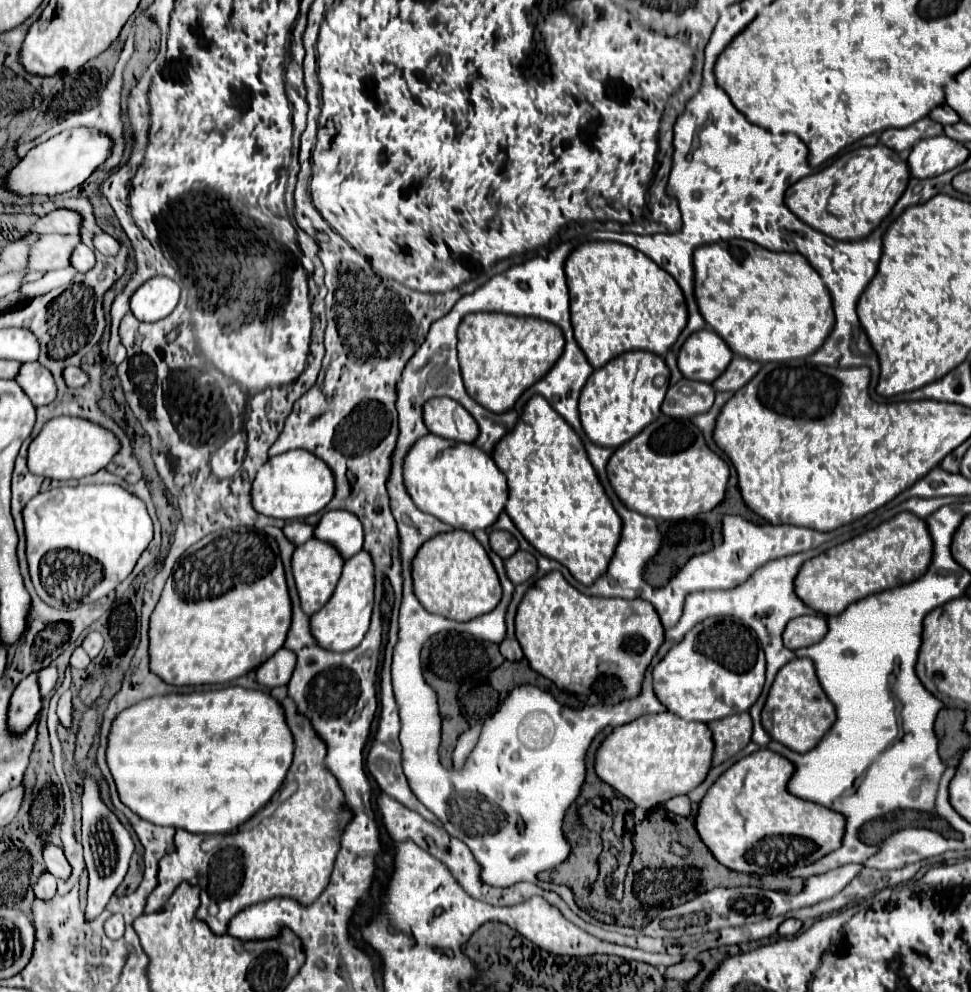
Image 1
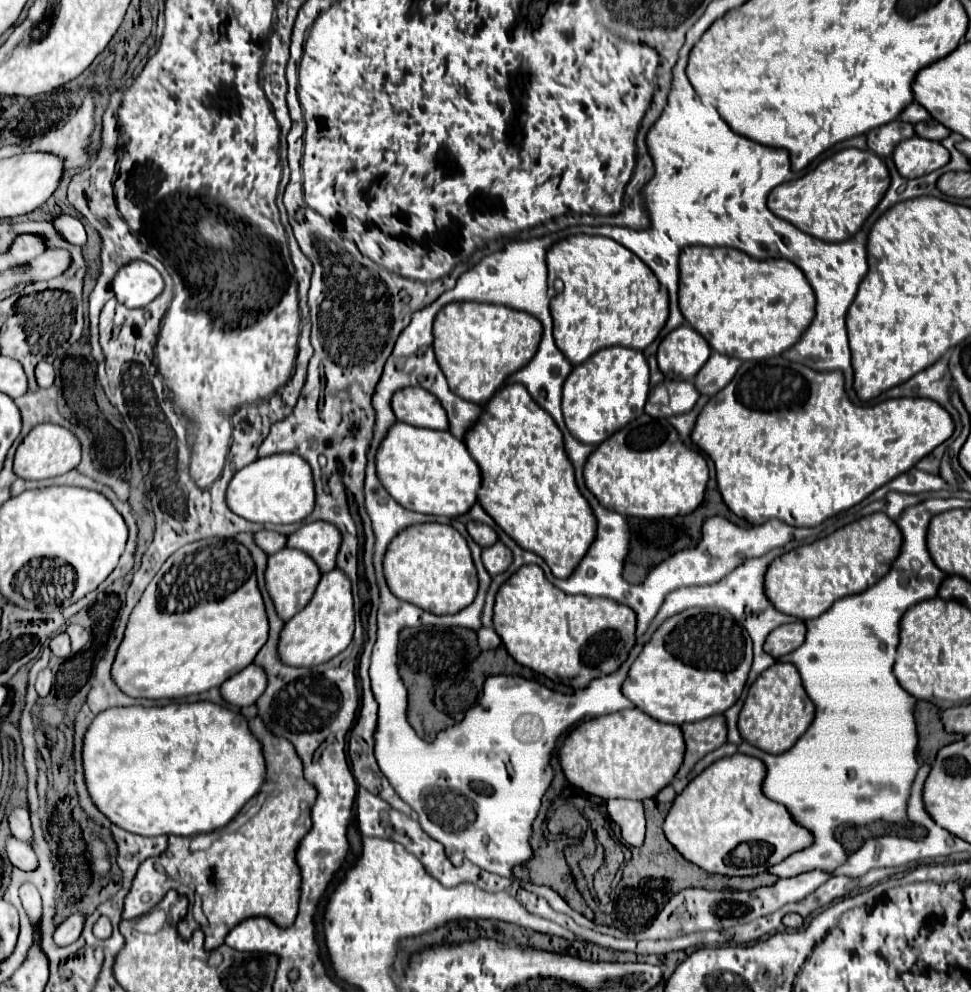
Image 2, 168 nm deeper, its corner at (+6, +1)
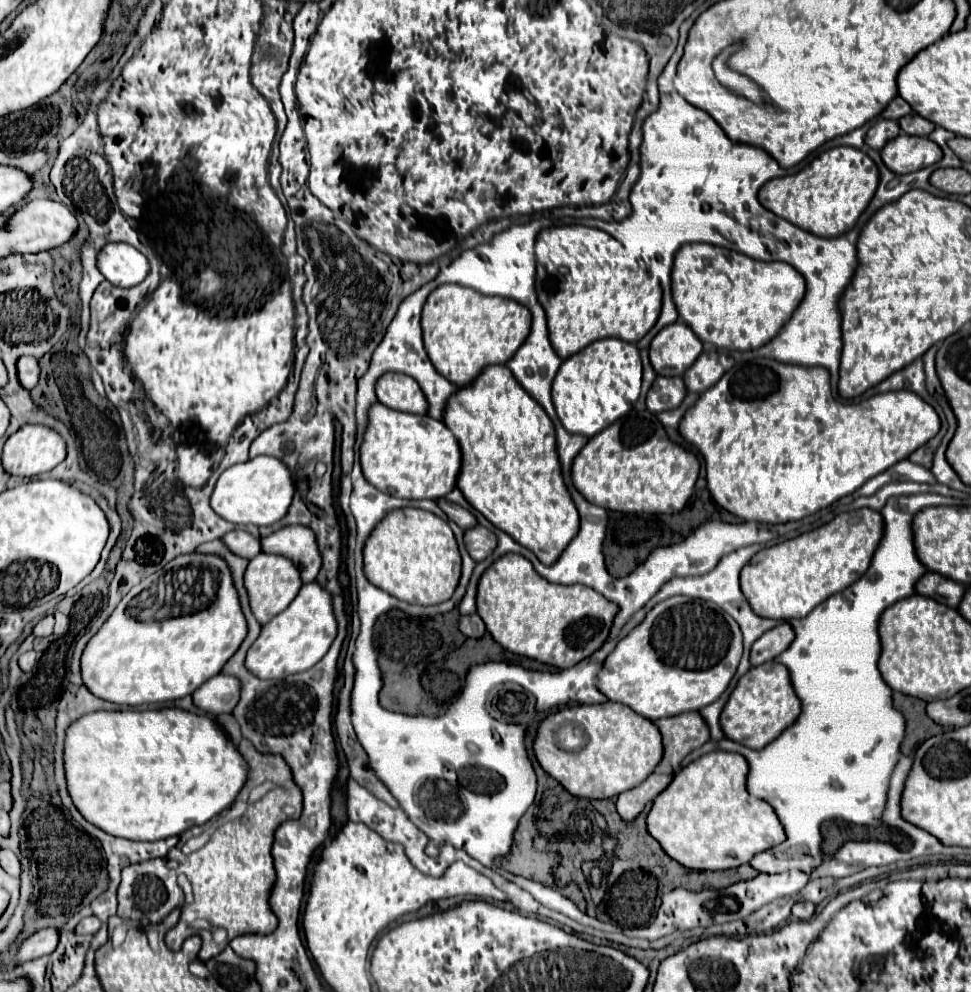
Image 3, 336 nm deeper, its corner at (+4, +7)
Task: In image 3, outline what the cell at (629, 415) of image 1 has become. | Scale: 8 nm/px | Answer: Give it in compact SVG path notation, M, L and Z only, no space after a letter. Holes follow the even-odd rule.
M599 339L565 359L553 379L551 399L561 425L569 433L593 437L619 417L627 415L641 391L641 357L633 343L621 339Z

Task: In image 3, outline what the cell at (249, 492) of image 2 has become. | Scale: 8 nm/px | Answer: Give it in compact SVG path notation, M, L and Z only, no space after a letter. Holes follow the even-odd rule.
M255 457L245 463L237 463L221 473L211 495L211 507L225 521L235 525L273 525L281 521L291 505L295 493L293 475L275 457Z

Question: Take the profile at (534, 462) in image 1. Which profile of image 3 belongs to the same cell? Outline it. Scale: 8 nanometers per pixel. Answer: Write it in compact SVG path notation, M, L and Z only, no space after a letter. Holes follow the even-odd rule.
M489 365L475 381L449 397L443 423L453 431L457 443L461 443L461 479L457 479L457 487L471 507L487 517L497 529L509 533L517 543L533 551L541 563L551 565L557 561L567 543L577 535L579 513L563 483L555 451L555 429L543 407L517 385L513 373L505 365Z

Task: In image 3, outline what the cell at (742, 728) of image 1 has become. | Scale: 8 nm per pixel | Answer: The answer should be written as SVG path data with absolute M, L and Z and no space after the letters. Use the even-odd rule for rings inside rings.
M695 711L677 717L657 719L653 723L663 737L663 759L655 767L657 773L675 775L685 755L689 755L689 751L697 749L710 738L708 726Z

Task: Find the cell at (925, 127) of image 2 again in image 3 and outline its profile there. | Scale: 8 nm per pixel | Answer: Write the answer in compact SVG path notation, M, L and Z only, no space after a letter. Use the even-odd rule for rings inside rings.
M909 113L897 123L899 123L899 127L903 131L907 131L907 135L919 135L919 137L927 137L935 129L935 125L931 121L919 117L917 113Z

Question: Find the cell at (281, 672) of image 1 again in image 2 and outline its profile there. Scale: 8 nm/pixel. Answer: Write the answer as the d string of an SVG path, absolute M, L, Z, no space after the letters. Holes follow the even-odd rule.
M251 663L247 669L243 669L241 673L237 673L235 677L227 679L221 685L221 695L225 697L225 701L237 707L247 707L263 695L265 687L267 687L267 673L263 673L259 665Z

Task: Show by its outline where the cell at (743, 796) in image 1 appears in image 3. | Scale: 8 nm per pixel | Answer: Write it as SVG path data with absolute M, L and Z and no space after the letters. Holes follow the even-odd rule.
M711 751L701 755L699 759L685 765L673 781L653 799L653 807L647 815L647 831L649 835L659 841L661 849L681 863L687 869L695 871L719 871L719 869L731 869L739 867L751 861L751 857L759 851L771 849L785 841L785 831L771 809L767 801L761 801L747 793L745 779L747 779L749 765L745 763L745 757L739 753L727 753L727 751Z

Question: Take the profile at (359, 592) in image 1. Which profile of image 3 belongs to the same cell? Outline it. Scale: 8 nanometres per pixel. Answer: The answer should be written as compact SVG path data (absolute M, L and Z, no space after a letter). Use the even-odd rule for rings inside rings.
M307 583L297 599L261 627L261 635L253 641L245 655L245 667L257 679L283 679L313 667L329 649L337 633L337 621L331 607L331 595L317 583Z

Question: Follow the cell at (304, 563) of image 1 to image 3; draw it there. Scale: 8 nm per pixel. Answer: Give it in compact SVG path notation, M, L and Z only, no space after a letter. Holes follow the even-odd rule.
M257 555L249 561L245 575L243 575L243 587L247 589L247 597L249 597L249 607L255 615L255 619L265 625L267 621L271 621L277 613L281 613L297 595L297 591L301 589L301 579L299 579L299 569L285 557L281 555Z

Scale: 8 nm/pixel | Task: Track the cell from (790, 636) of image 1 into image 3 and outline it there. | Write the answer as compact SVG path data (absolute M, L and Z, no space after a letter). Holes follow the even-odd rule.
M779 623L777 627L769 629L765 635L761 635L761 639L757 639L751 647L749 653L749 661L753 667L775 659L781 651L785 651L789 647L789 643L793 641L793 629L789 623Z

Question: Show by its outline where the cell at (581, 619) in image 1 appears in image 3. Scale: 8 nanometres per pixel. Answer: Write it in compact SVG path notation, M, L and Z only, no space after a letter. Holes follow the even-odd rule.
M509 553L481 575L477 585L477 613L503 649L565 669L603 645L617 607L585 585L551 583L537 575L525 557Z

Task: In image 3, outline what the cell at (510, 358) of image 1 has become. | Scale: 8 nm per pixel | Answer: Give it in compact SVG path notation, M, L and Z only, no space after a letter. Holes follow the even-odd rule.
M445 283L429 293L421 313L423 345L433 367L457 387L473 381L483 367L509 361L531 329L527 307L505 297L485 297L469 287Z

